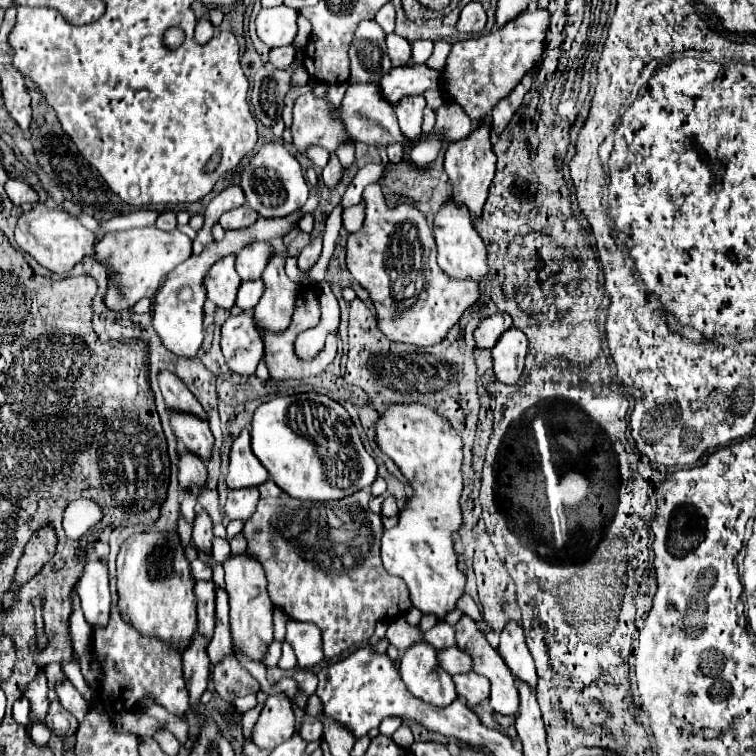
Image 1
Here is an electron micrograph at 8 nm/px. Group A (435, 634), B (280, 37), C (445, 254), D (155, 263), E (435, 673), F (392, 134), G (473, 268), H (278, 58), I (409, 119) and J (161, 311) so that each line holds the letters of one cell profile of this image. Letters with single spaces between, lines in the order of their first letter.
A
B
C G
D
E
F
H
I
J

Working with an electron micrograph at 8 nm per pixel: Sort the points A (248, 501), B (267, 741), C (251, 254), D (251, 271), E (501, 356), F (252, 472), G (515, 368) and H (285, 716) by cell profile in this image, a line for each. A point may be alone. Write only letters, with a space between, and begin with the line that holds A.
A
B H
C D
E G
F

